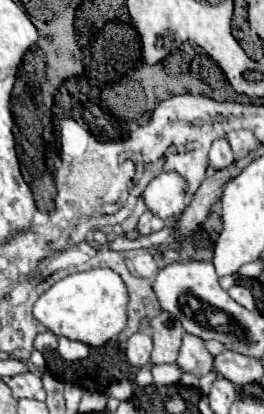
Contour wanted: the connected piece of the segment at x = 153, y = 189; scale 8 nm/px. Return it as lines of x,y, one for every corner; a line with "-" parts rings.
161,172
149,182
143,192
143,200
151,212
169,220
173,214
181,214
185,208
187,184
179,172

